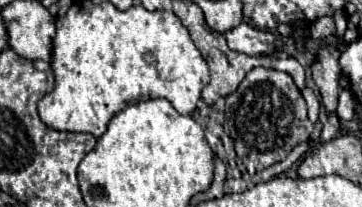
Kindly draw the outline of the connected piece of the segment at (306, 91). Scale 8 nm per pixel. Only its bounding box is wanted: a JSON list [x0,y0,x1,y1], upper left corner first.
[302,87,320,123]

